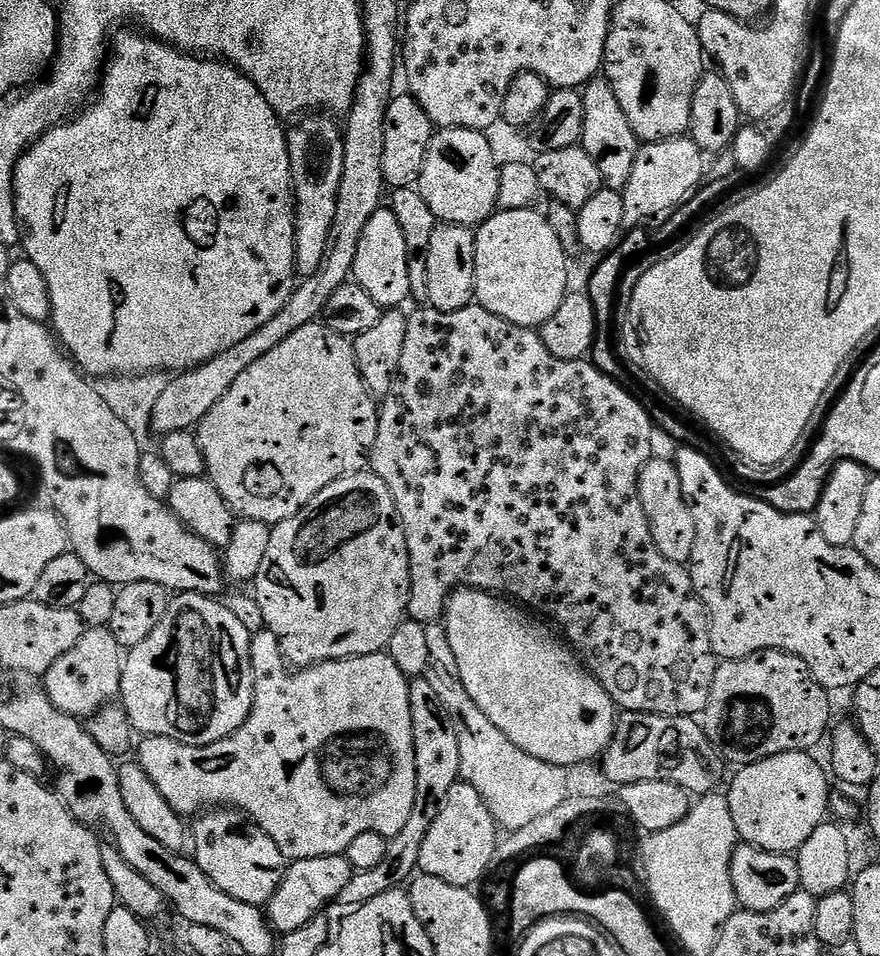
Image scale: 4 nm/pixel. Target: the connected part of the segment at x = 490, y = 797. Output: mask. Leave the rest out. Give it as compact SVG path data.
M443 623L425 624L424 629L430 658L426 661L426 670L422 678L430 682L432 689L441 696L442 706L446 706L446 714L452 719L452 725L458 734L458 755L462 757L460 780L474 786L474 790L482 794L482 802L486 802L497 825L501 829L506 828L505 830L509 833L520 830L522 826L529 825L531 821L543 817L545 813L561 805L563 800L570 795L569 769L559 768L550 762L542 762L542 758L534 758L526 754L526 750L518 750L518 746L514 746L514 742L510 742L510 738L506 738L506 734L502 734L502 730L498 730L498 726L494 726L494 722L490 722L490 718L482 714L478 702L470 698L470 690L462 686L462 678L458 674L458 658L454 658L454 650L450 646L450 638L446 634Z

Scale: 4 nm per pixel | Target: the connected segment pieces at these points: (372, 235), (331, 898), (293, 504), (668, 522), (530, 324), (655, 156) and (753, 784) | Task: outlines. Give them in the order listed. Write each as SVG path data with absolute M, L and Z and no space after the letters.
M381 206L366 222L366 230L362 230L362 239L358 241L358 254L354 257L354 270L351 279L374 298L385 310L396 310L413 295L410 286L410 270L406 246L406 238L402 238L402 226L398 226L398 218L394 218L391 207Z
M347 855L291 861L285 867L278 890L266 905L268 923L280 934L298 930L298 926L306 926L310 918L321 915L327 904L334 903L347 890L352 876L354 877L354 869L350 866Z
M317 322L302 326L302 330L294 330L294 334L290 334L290 338L286 338L286 342L274 346L274 350L270 350L270 354L258 358L258 362L254 362L254 366L248 367L236 379L234 386L230 386L230 390L226 390L226 394L222 394L222 398L218 398L214 410L210 410L210 414L206 414L206 418L202 418L202 422L195 429L195 434L198 446L202 450L206 479L216 487L218 494L222 494L222 498L226 502L226 506L230 506L233 516L240 520L266 522L271 526L298 514L298 510L302 510L302 506L306 506L306 502L310 502L310 498L314 498L314 494L322 494L322 490L326 490L326 486L330 486L330 482L338 482L338 478L349 476L351 472L361 471L369 463L372 455L379 421L377 401L368 393L368 387L364 385L364 379L360 377L353 341L347 336L339 336L327 323Z
M653 458L640 471L640 501L642 510L646 510L646 518L650 522L658 550L662 550L670 562L687 565L694 554L696 531L690 506L686 506L686 498L682 494L682 482L678 482L678 470L671 459Z
M532 208L497 210L475 229L474 254L475 303L523 328L539 329L562 306L570 291L569 253L564 251L554 226L543 211Z
M687 135L641 143L634 158L634 170L630 170L630 182L626 182L622 190L622 222L625 229L631 230L647 220L656 220L659 216L667 218L677 208L681 208L705 183L704 160L704 151Z
M806 752L774 754L753 764L745 764L737 771L740 773L726 789L726 795L730 806L730 818L734 818L736 835L743 843L752 844L755 848L767 852L795 854L800 851L806 838L810 838L810 834L814 834L814 830L818 830L818 826L825 823L827 816L824 815L830 812L830 800L828 804L830 776L825 765L823 768L814 757L815 755Z

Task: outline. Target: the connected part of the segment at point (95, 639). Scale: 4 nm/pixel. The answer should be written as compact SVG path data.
M85 627L82 638L50 666L50 670L42 677L42 691L66 714L77 718L87 718L113 703L120 695L124 656L118 642L114 642L114 634L108 628Z

